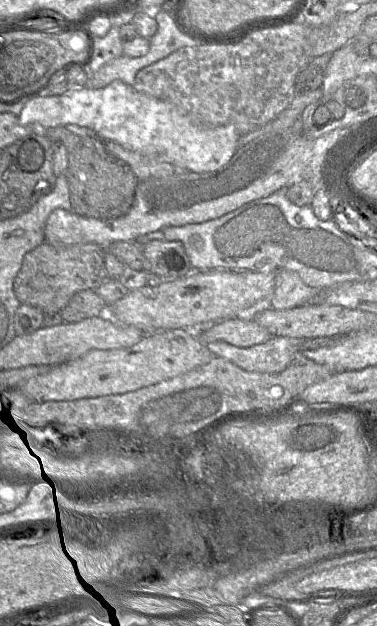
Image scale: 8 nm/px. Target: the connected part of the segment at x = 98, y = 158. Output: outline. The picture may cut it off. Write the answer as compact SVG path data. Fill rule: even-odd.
M83 137L69 152L65 172L72 211L84 217L115 219L131 209L139 179L121 160L107 152L103 141L97 137Z

